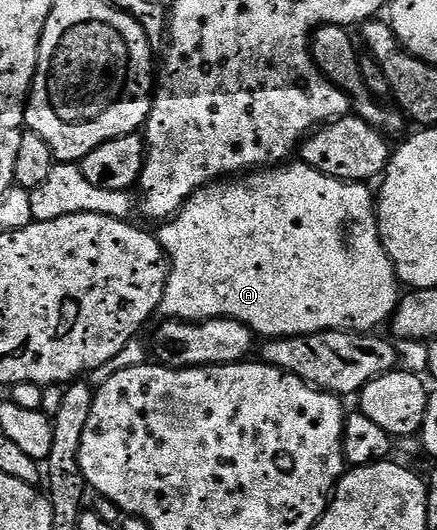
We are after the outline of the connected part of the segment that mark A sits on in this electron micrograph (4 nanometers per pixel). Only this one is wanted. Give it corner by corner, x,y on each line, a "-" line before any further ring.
288,161
282,165
272,165
266,169
255,169
250,173
240,174
238,177
227,177
222,181
212,181
206,187
201,187
193,192
183,204
178,215
174,216
170,221
164,222
160,231
157,231
159,244
163,247
164,253
167,255
169,270
167,272
167,288
163,290
162,314
167,314
166,318
171,321
186,321
189,323
202,323
204,319
232,319
233,321
241,321
256,336
270,337
273,339
282,339
285,335
312,335
318,331
359,331
359,303
379,303
379,311
383,315
390,316
394,312
401,298
401,284
398,275
395,274
395,266
389,257
389,253
385,253
383,243
379,239
379,225
377,222
377,199
373,194
372,188
367,183
346,183
340,179
334,179
328,175
323,175
320,171
315,171
302,161

